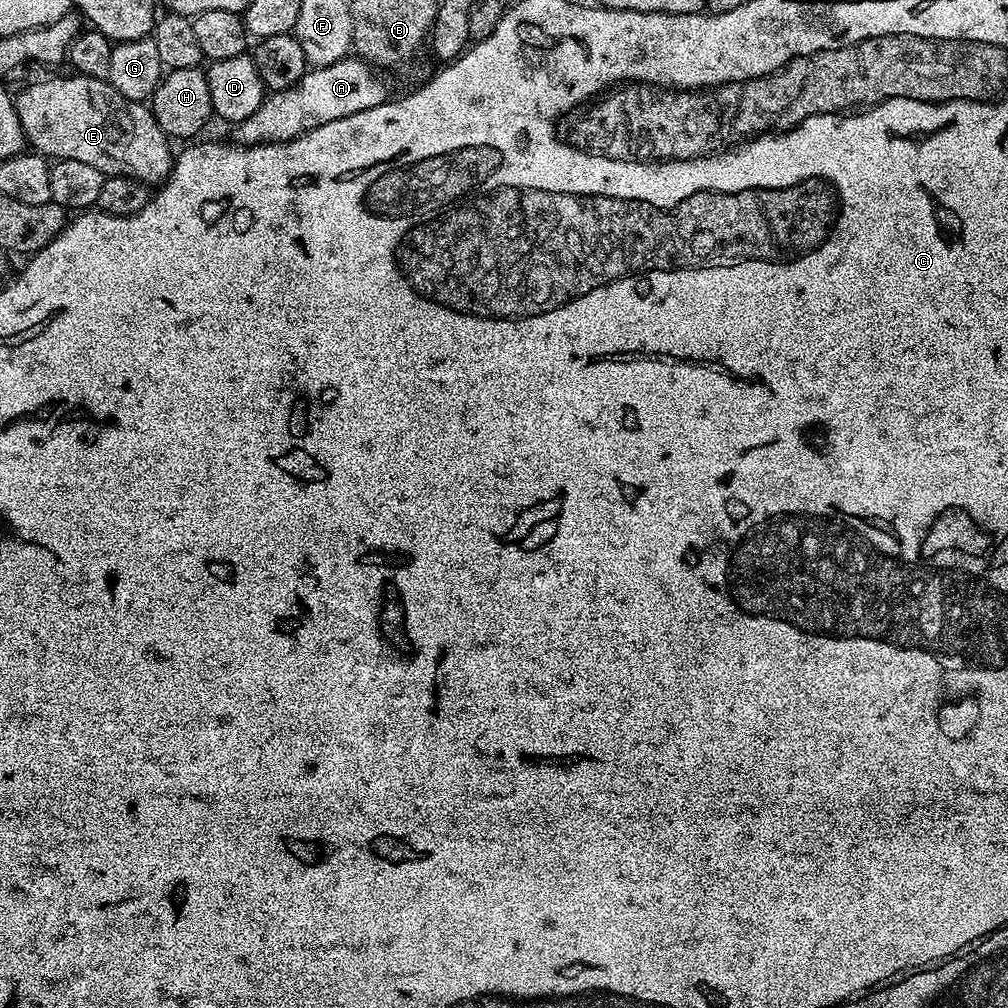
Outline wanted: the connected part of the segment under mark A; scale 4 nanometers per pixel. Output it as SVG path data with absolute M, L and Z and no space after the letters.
M345 58L330 66L309 67L294 86L286 90L268 92L262 106L235 125L235 143L241 146L250 144L279 144L281 140L293 140L326 122L358 114L367 108L388 103L388 84L373 65L363 58Z

